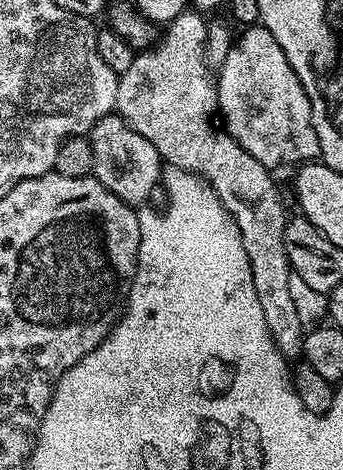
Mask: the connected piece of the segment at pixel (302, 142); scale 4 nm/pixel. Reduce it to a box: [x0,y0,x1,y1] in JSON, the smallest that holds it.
[216,26,320,170]

